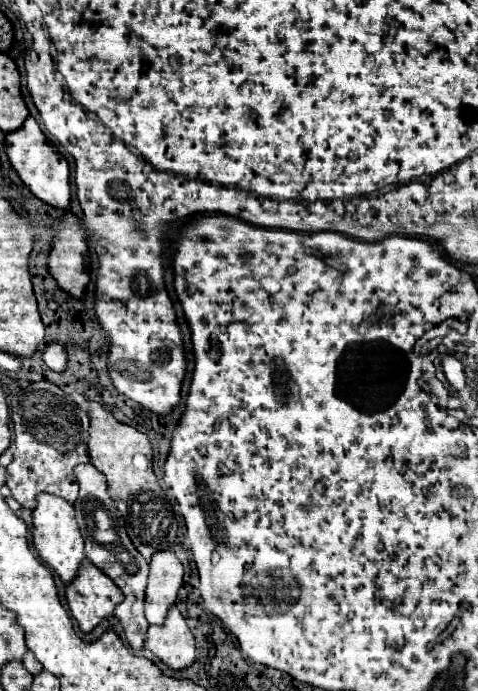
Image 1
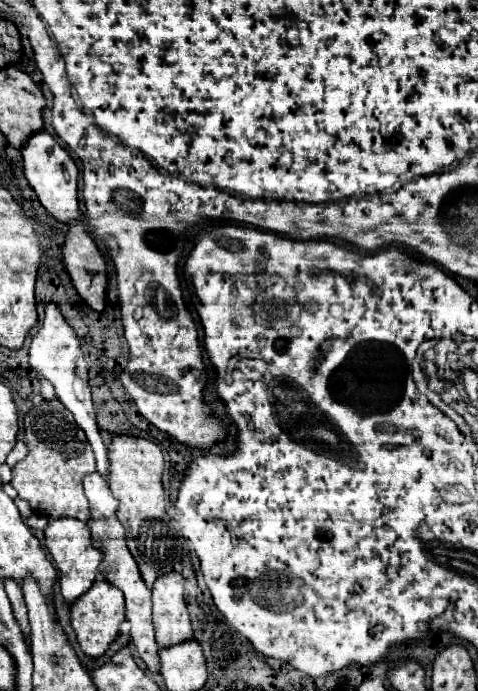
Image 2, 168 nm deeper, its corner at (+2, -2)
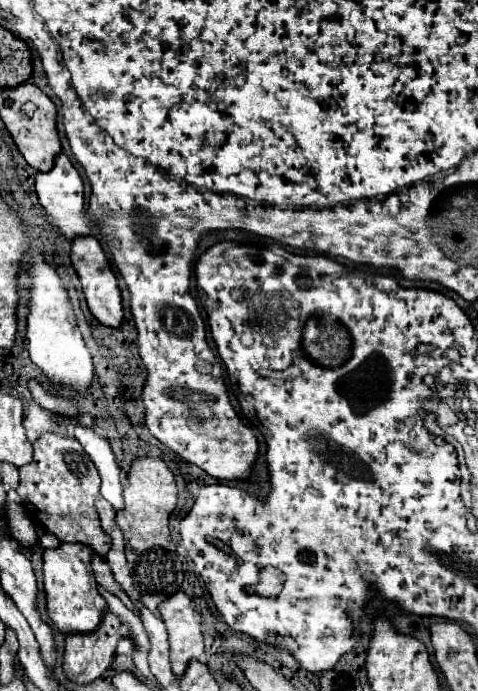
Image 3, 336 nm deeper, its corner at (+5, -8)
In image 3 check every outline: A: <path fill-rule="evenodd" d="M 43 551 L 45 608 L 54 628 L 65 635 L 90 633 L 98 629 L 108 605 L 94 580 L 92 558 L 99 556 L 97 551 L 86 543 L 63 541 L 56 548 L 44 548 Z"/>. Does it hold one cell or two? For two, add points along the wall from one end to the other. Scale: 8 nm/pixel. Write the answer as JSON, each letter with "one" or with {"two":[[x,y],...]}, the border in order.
{"A":"one"}

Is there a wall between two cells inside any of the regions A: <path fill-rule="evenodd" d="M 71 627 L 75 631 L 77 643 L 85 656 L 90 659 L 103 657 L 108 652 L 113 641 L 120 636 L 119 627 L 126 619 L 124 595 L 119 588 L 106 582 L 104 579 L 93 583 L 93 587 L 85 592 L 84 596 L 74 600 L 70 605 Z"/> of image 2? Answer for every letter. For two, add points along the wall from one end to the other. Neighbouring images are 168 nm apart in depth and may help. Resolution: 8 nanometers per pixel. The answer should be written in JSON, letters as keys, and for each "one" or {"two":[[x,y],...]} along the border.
{"A":"one"}

